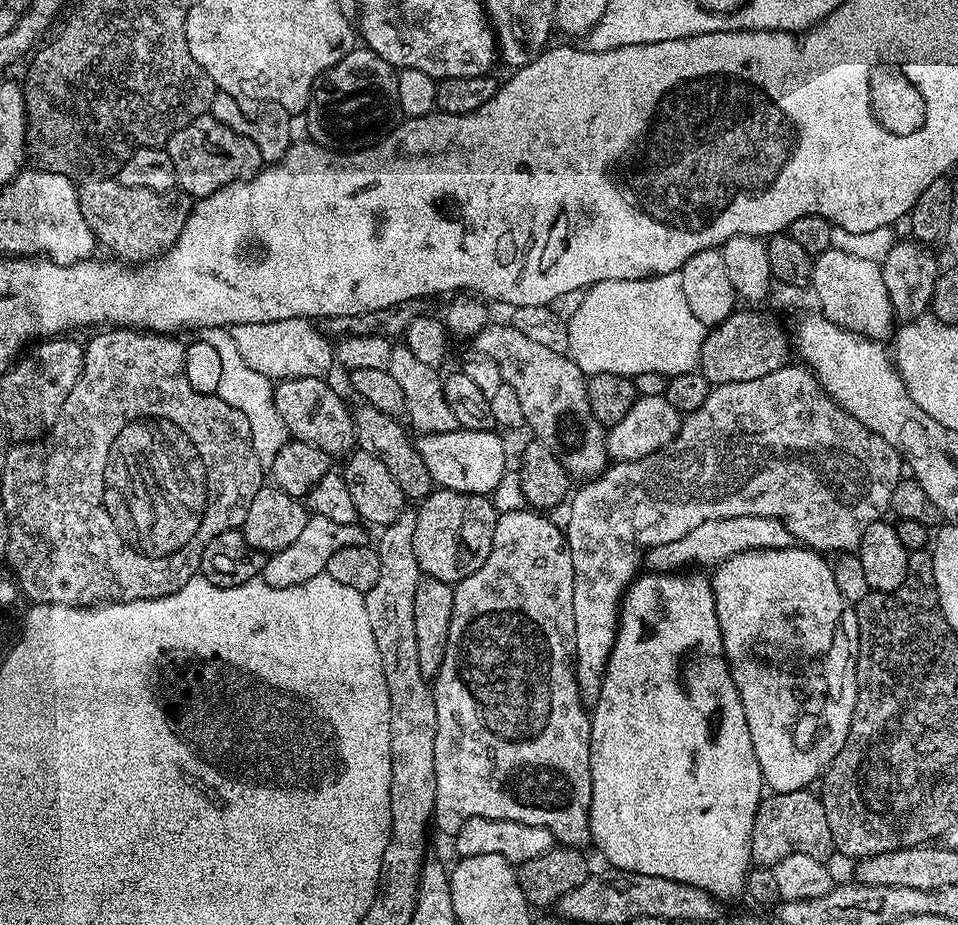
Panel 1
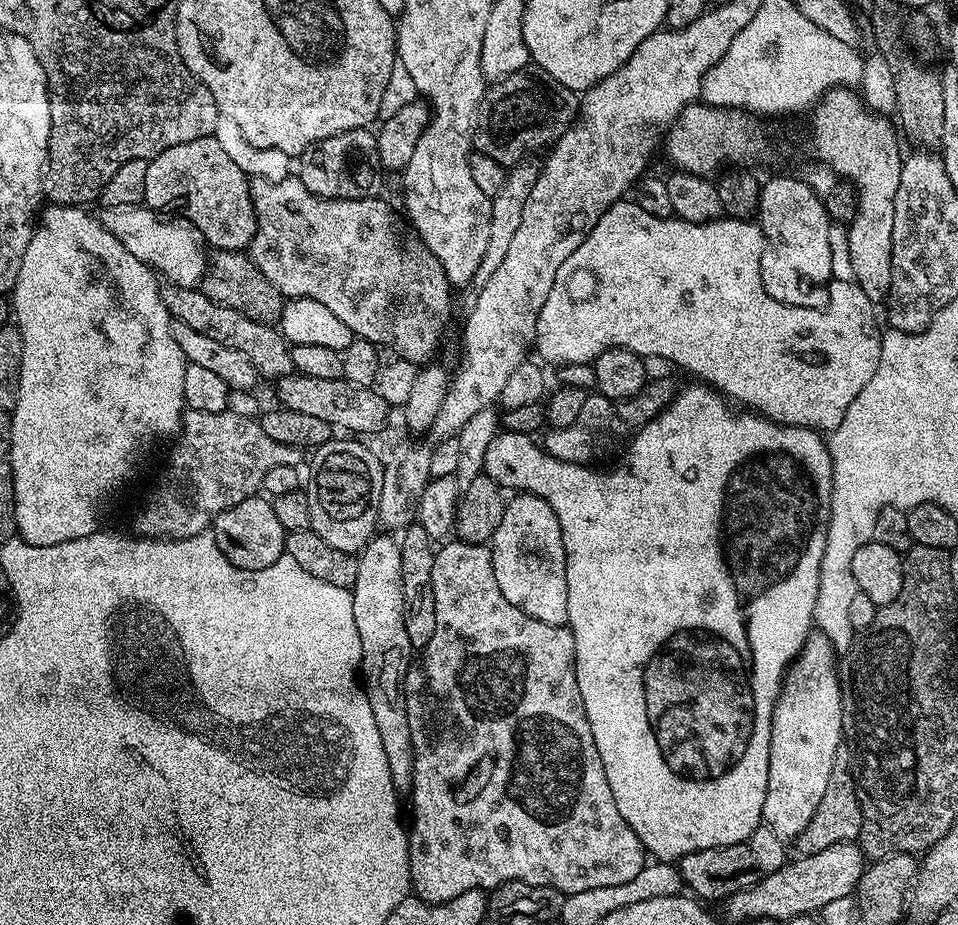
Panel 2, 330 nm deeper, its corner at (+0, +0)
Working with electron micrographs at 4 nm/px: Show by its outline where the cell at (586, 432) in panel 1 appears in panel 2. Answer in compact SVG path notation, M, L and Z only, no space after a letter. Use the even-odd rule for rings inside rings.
M289 178L282 182L266 182L265 180L252 180L250 184L252 194L252 208L256 212L256 233L252 236L250 245L250 255L252 261L258 266L258 270L274 286L281 297L297 300L298 298L310 298L314 302L322 302L326 310L346 322L350 326L353 337L361 340L369 340L371 344L380 346L392 343L392 348L397 357L401 360L408 360L411 364L423 366L433 359L436 347L440 344L440 335L444 332L444 327L448 324L448 319L452 316L452 292L453 285L449 284L438 258L426 247L425 244L413 242L413 244L400 245L398 237L392 233L392 212L388 209L388 204L381 198L369 198L367 200L326 200L316 196L299 178Z

